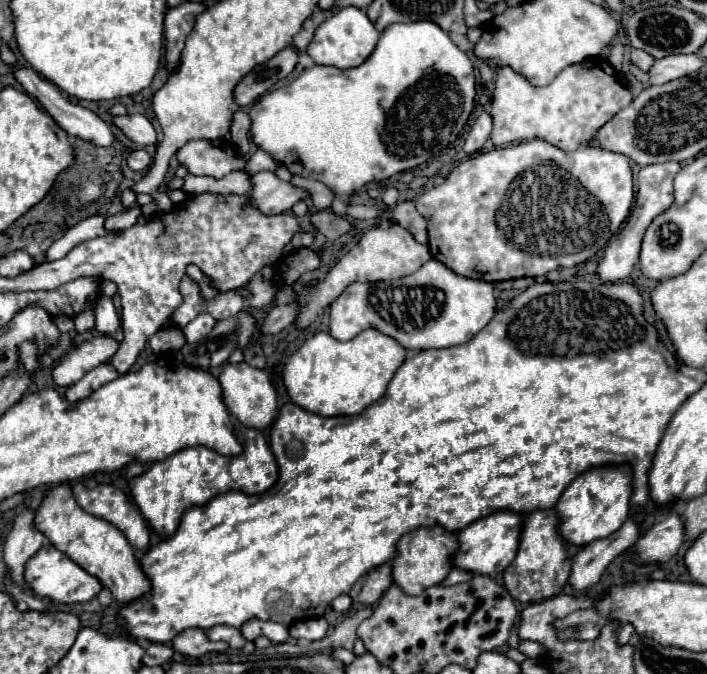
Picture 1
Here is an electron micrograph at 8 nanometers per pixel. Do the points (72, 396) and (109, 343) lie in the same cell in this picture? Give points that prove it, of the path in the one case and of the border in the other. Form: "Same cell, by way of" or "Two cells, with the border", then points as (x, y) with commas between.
Two cells, with the border (63, 390), (79, 382), (85, 374), (89, 373), (89, 370), (97, 368), (103, 362), (110, 361)

